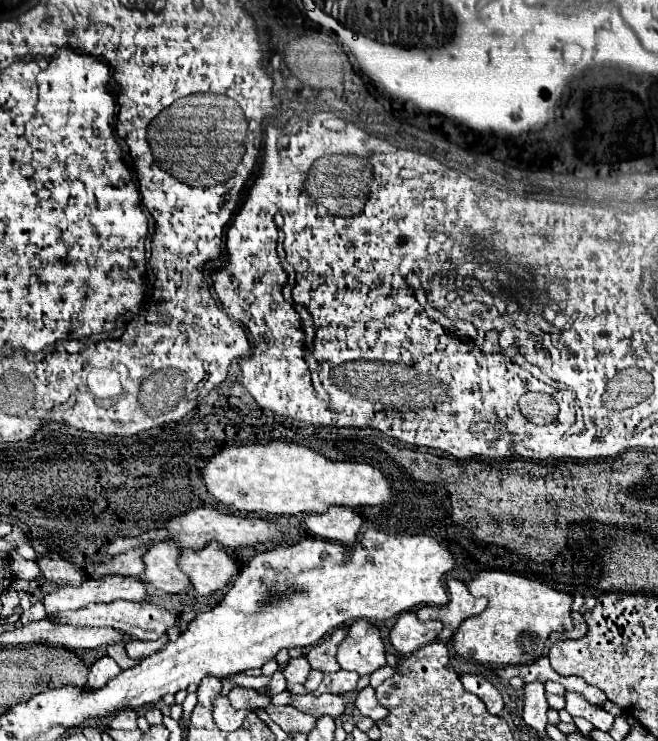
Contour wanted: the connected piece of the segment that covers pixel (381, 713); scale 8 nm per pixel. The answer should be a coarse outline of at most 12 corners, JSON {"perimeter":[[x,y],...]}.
{"perimeter":[[373,687],[361,689],[355,705],[365,717],[381,721],[389,709],[377,701]]}

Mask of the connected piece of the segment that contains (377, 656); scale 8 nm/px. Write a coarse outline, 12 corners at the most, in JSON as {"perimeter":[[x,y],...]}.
{"perimeter":[[355,621],[339,647],[341,669],[369,675],[385,665],[381,631]]}

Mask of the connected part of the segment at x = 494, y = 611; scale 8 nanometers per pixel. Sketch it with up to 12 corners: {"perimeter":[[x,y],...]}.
{"perimeter":[[481,571],[489,603],[459,625],[461,657],[533,663],[551,631],[573,629],[573,597]]}

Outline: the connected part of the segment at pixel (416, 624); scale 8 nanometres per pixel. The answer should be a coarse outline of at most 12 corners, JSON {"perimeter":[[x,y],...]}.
{"perimeter":[[413,611],[399,615],[389,639],[409,655],[435,641],[443,625],[419,621]]}

